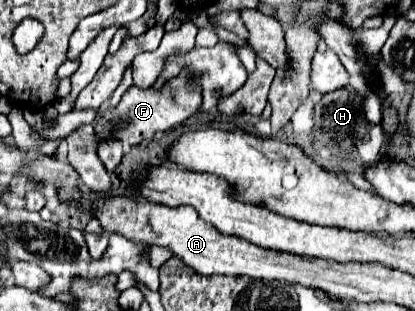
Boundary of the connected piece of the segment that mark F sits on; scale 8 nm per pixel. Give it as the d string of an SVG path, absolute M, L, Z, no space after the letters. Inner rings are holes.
M173 77L173 81L165 85L165 89L157 89L157 87L143 89L131 85L121 97L117 107L103 109L101 117L95 121L95 133L99 141L117 135L127 145L139 145L143 139L151 139L157 131L167 131L173 125L183 123L199 109L201 109L201 93L197 93L197 89L195 91L189 89L189 81L185 81L185 77Z

